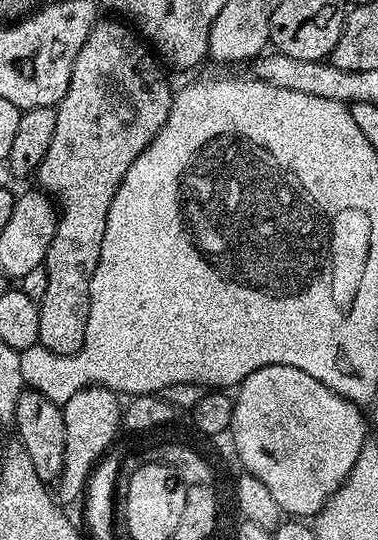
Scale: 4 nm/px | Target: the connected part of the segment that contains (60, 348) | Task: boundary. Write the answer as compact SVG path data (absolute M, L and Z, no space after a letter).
M98 19L91 34L87 34L87 42L83 42L83 50L79 50L75 58L67 94L63 94L63 98L55 106L55 138L51 138L51 146L47 146L47 154L43 154L35 173L35 180L42 184L38 185L54 201L60 204L61 200L62 204L59 208L57 229L51 238L43 265L47 270L47 294L43 294L39 302L37 339L38 345L42 349L45 347L46 353L54 352L60 356L73 356L85 345L89 317L89 283L99 262L103 234L107 230L107 214L111 210L115 190L119 190L131 162L139 158L139 154L155 139L167 122L167 114L171 110L175 95L174 89L169 89L168 78L161 73L162 65L158 57L142 43L138 33L120 19L109 19L113 20Z

